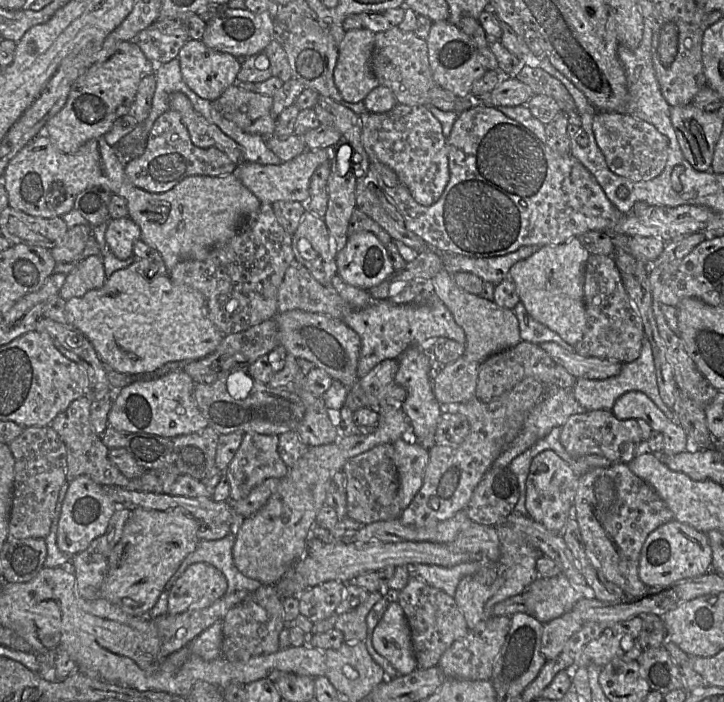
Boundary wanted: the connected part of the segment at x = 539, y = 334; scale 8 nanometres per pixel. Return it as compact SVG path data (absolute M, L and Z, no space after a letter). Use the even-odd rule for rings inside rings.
M520 301L513 311L519 323L519 332L522 341L538 345L544 342L554 342L563 349L575 353L574 346L566 343L557 333L531 317Z

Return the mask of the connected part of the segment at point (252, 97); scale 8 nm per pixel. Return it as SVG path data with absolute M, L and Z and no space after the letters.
M233 84L211 102L224 118L244 132L261 136L273 135L278 116L272 113L272 96L247 91Z

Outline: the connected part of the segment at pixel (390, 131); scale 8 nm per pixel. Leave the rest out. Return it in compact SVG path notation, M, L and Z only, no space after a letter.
M396 104L385 113L363 112L360 116L361 140L368 154L369 163L379 161L391 168L399 181L407 187L414 200L422 206L431 206L439 200L449 181L446 138L441 123L429 111L428 106Z

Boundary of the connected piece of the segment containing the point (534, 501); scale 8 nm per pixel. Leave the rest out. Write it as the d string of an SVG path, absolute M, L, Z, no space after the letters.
M545 450L531 462L526 479L526 509L528 516L551 532L562 533L569 517L573 516L574 500L579 477L571 466L552 450Z

